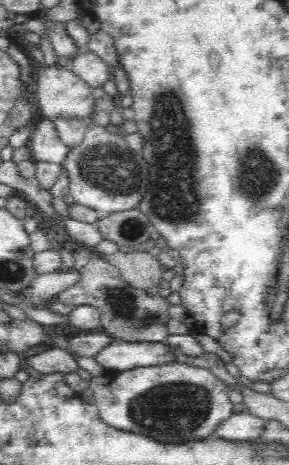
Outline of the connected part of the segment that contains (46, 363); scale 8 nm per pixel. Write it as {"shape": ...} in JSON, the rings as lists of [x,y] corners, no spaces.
{"shape":[[[57,346],[28,358],[27,363],[36,370],[36,373],[42,375],[48,373],[64,373],[66,375],[80,369],[70,353]]]}

